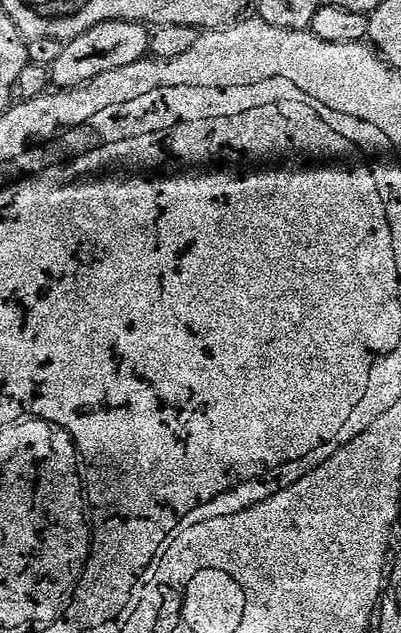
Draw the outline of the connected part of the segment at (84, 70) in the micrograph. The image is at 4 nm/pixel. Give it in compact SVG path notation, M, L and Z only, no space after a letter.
M110 19L101 25L93 25L93 29L81 33L76 39L66 40L61 57L49 66L52 84L59 89L83 87L101 77L101 73L144 62L151 50L151 37L152 32L146 23Z

